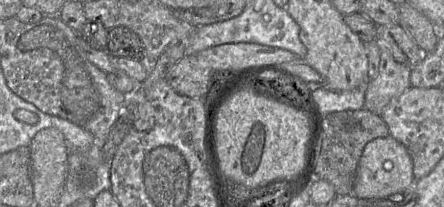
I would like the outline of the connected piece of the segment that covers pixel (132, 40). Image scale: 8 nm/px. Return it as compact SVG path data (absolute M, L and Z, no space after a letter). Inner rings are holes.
M124 26L108 30L106 51L112 57L129 58L147 63L147 53L140 37Z

